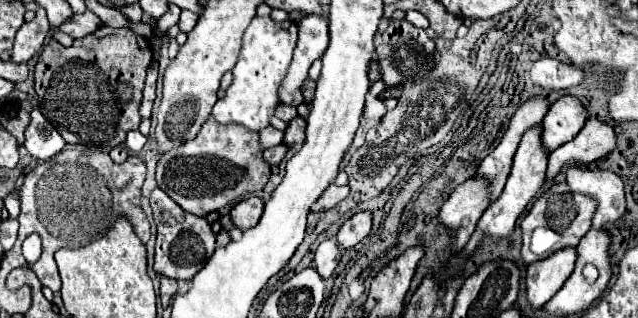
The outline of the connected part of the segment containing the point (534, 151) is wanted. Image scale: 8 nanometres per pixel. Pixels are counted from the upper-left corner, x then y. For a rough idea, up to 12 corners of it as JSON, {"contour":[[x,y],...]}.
{"contour":[[531,127],[515,153],[503,195],[465,245],[503,239],[545,183],[543,127]]}

